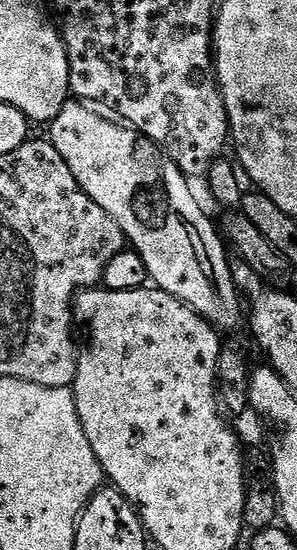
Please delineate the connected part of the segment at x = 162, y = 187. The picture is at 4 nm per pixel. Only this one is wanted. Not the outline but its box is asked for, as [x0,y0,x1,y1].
[50,100,242,331]

